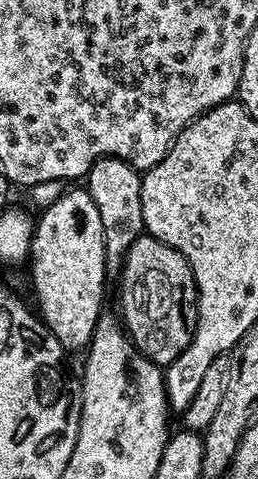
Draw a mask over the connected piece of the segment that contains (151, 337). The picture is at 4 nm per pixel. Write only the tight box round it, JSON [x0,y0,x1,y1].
[117,235,198,365]

